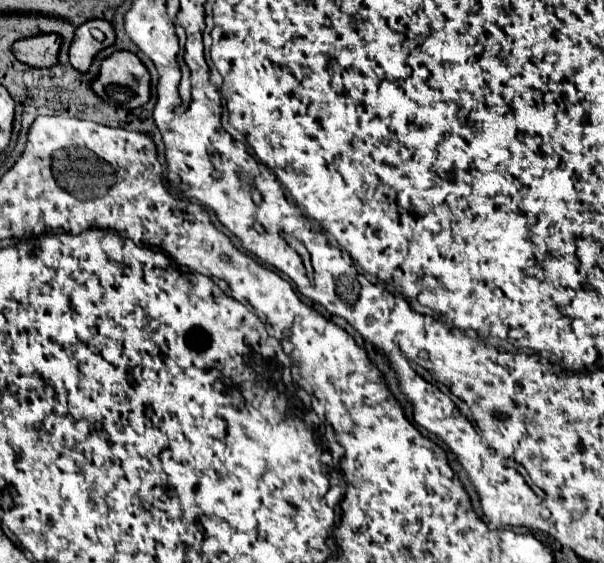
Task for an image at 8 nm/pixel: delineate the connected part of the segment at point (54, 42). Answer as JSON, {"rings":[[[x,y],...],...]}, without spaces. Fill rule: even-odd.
{"rings":[[[41,34],[41,36],[35,36],[35,38],[31,36],[13,44],[13,54],[23,64],[29,64],[35,68],[49,68],[57,64],[59,46],[61,46],[59,34]]]}

